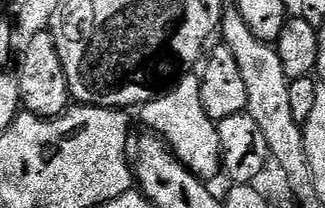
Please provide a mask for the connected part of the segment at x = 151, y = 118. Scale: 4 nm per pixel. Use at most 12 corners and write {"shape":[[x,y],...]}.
{"shape":[[200,82],[141,106],[153,134],[196,177],[222,171],[217,124]]}

